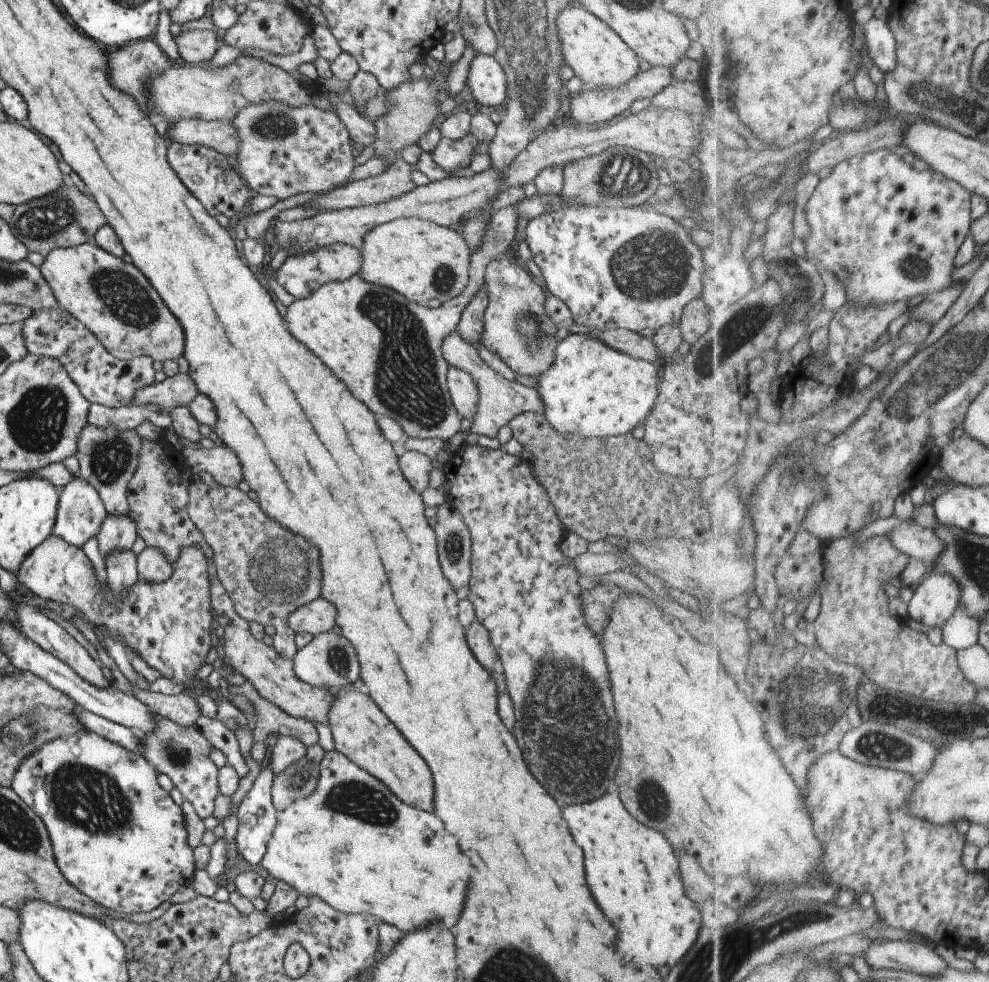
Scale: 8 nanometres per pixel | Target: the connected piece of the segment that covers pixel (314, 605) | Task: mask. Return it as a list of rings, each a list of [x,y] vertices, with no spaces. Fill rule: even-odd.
[[[319,596],[288,615],[287,625],[294,633],[309,632],[314,637],[335,626],[335,606]]]

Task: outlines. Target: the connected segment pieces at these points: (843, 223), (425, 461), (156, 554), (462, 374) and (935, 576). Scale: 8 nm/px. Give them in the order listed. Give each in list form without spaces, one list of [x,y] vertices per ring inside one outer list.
[[[879,149],[854,156],[848,161],[838,164],[833,169],[831,176],[821,179],[819,186],[808,201],[805,210],[811,222],[811,228],[804,242],[806,257],[813,264],[821,263],[823,265],[823,262],[827,261],[829,261],[829,264],[835,264],[839,274],[833,274],[833,276],[842,283],[845,299],[855,302],[855,305],[861,306],[864,309],[871,305],[887,305],[905,300],[919,301],[929,296],[932,292],[941,292],[955,285],[953,281],[953,268],[956,267],[955,259],[958,256],[959,249],[962,248],[962,244],[970,234],[970,226],[973,222],[972,195],[970,190],[961,186],[957,181],[933,170],[915,170],[915,168],[907,164],[905,155],[897,156],[897,154],[891,154],[887,149]]]
[[[406,451],[398,458],[399,468],[407,484],[420,496],[425,488],[429,487],[429,472],[431,472],[431,459],[417,451]]]
[[[144,546],[143,550],[136,554],[138,578],[148,583],[160,583],[169,578],[172,568],[173,565],[158,548]]]
[[[448,366],[446,387],[456,413],[469,421],[476,413],[478,390],[474,380],[464,370]]]
[[[931,572],[908,603],[908,616],[932,628],[942,627],[960,608],[962,586],[949,573]]]

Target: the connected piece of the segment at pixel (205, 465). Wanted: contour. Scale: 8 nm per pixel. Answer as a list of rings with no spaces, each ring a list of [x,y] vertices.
[[[219,446],[210,449],[183,448],[179,452],[192,476],[207,472],[219,487],[236,487],[243,479],[241,465],[236,454],[229,447]]]

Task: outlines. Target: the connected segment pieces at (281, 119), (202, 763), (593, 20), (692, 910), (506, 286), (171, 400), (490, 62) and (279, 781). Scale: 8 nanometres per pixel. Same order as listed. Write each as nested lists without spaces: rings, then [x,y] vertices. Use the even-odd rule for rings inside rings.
[[[265,101],[243,107],[230,123],[240,140],[233,166],[256,195],[275,196],[280,200],[303,192],[327,190],[349,180],[354,158],[350,139],[345,126],[333,112],[322,111],[313,105],[293,108],[280,102]]]
[[[151,713],[156,728],[149,734],[140,734],[141,755],[147,760],[157,773],[163,773],[169,777],[171,784],[180,793],[183,800],[187,800],[195,814],[201,820],[211,815],[214,809],[214,798],[217,796],[216,776],[218,768],[207,757],[213,748],[207,739],[195,728],[183,728],[162,716]]]
[[[574,3],[569,7],[560,10],[556,15],[556,33],[560,38],[560,46],[564,63],[573,70],[575,76],[583,83],[591,87],[609,87],[614,89],[620,85],[631,82],[639,71],[638,56],[613,32],[604,22],[601,22],[596,16],[587,12],[579,4]]]
[[[617,792],[603,794],[601,798],[593,802],[563,806],[563,820],[567,822],[575,844],[581,848],[585,856],[583,860],[585,880],[595,902],[599,904],[603,914],[609,916],[611,922],[619,928],[617,950],[625,954],[625,958],[629,958],[637,966],[675,964],[687,952],[691,942],[695,942],[697,930],[699,930],[699,914],[701,914],[701,908],[705,907],[693,904],[685,896],[681,880],[679,880],[679,872],[677,872],[677,860],[673,856],[669,842],[663,838],[663,834],[633,820],[623,808]]]
[[[507,255],[488,262],[484,274],[487,304],[482,314],[482,329],[479,342],[519,376],[535,376],[545,371],[554,359],[554,350],[559,342],[555,338],[553,323],[543,309],[545,295],[539,280],[519,268]]]
[[[176,373],[172,377],[139,389],[131,405],[155,405],[168,410],[187,407],[194,396],[199,394],[195,383],[188,374]]]
[[[473,55],[473,58],[469,61],[465,84],[471,92],[476,109],[496,110],[506,104],[509,88],[505,85],[505,76],[501,66],[492,56]]]
[[[304,756],[272,779],[270,797],[276,811],[283,811],[295,799],[302,799],[314,789],[318,764]]]

